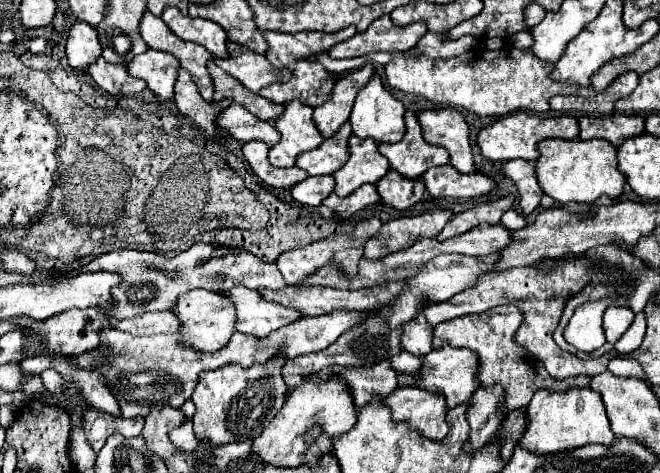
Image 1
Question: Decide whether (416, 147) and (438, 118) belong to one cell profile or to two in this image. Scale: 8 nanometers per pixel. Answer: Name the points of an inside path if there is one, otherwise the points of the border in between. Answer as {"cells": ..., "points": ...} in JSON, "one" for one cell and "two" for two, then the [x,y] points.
{"cells":"two","points":[[416,112],[418,122],[422,127],[422,136],[424,137],[424,140],[428,144],[431,144],[433,147],[445,148],[449,154],[449,163]]}

